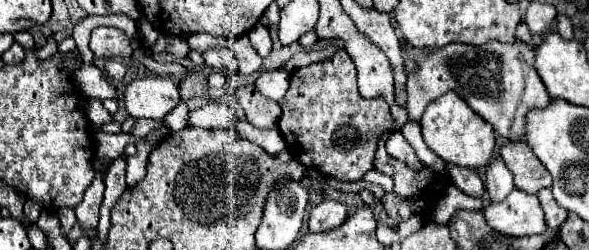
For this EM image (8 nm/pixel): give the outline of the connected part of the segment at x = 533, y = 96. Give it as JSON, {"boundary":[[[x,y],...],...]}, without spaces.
{"boundary":[[[489,41],[483,45],[463,45],[463,43],[447,43],[441,49],[435,51],[425,51],[417,49],[411,43],[405,43],[405,57],[415,61],[415,71],[407,73],[407,111],[409,119],[419,121],[425,107],[441,97],[447,91],[453,91],[461,95],[461,99],[487,123],[493,125],[493,129],[509,139],[509,141],[519,141],[523,137],[523,117],[527,109],[531,107],[543,107],[551,99],[547,93],[547,87],[543,85],[537,69],[535,69],[535,47],[523,43],[523,41],[513,41],[513,43],[503,43],[503,41]]]}

